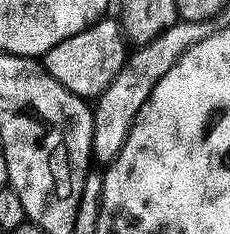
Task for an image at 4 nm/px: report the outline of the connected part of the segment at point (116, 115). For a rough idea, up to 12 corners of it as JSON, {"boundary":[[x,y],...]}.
{"boundary":[[176,20],[131,51],[93,102],[91,152],[110,164],[157,80],[211,22]]}

